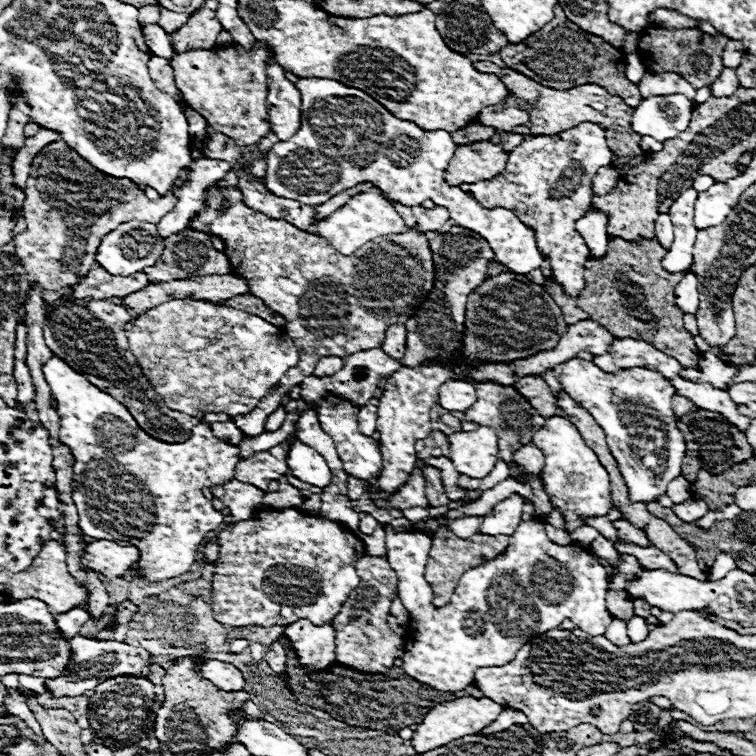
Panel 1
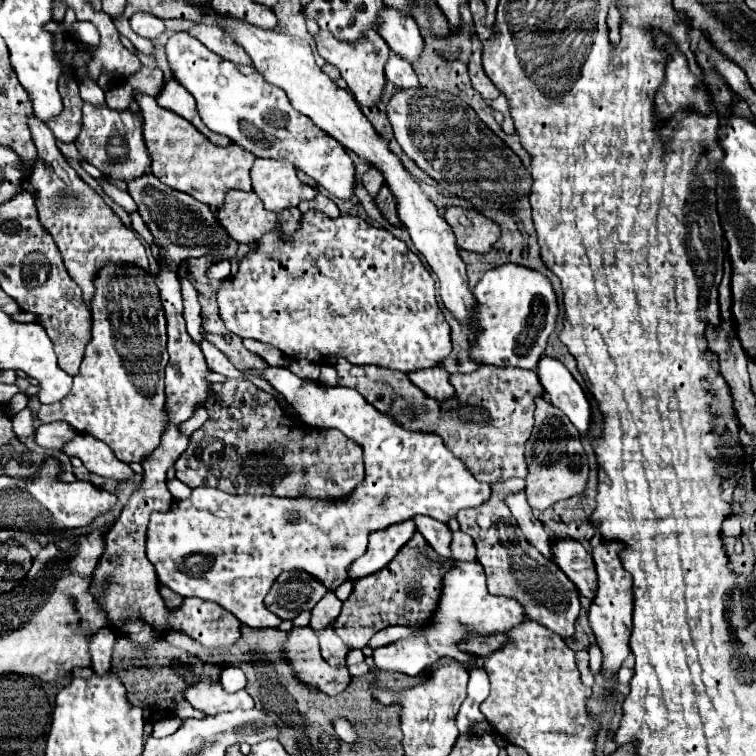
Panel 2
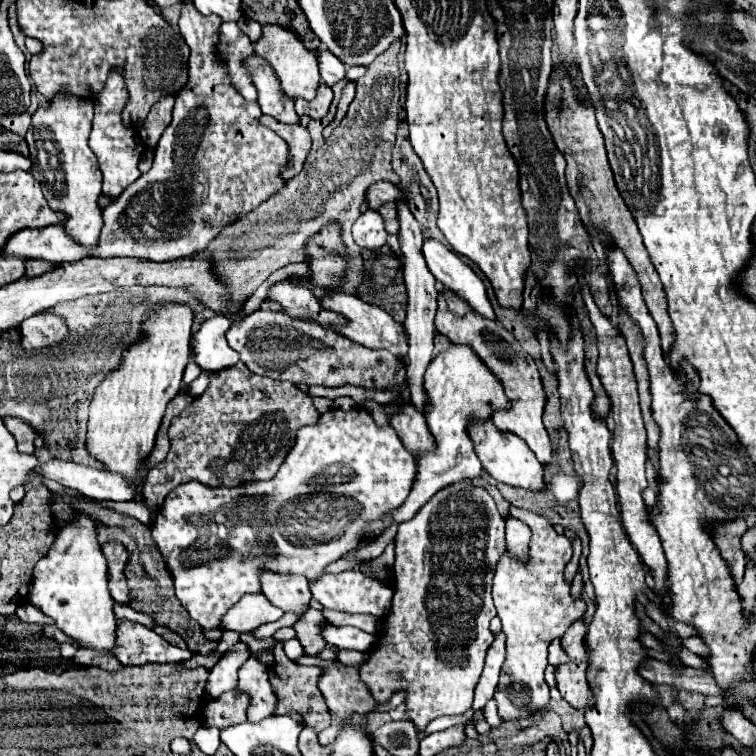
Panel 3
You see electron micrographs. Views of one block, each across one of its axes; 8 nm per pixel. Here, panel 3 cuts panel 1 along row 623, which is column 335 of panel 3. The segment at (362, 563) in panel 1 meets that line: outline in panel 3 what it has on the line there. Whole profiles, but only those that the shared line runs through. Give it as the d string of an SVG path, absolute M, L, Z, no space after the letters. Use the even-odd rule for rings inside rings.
M260 308L232 324L228 344L240 354L250 372L274 380L308 386L360 386L368 390L392 390L406 380L404 362L388 350L370 350L320 324L292 320L282 312Z

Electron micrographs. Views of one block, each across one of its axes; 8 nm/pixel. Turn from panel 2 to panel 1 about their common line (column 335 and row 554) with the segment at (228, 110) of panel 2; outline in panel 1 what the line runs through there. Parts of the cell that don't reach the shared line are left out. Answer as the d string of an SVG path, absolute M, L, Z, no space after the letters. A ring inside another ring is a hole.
M52 356L42 366L42 374L56 400L60 418L58 438L70 448L76 460L72 500L78 510L78 528L82 534L94 540L112 538L122 542L122 536L142 540L144 548L138 548L140 560L136 570L148 582L176 578L188 572L196 562L204 536L220 526L224 518L202 494L202 488L218 486L234 478L236 464L240 462L238 448L216 438L208 422L196 424L192 436L180 444L168 444L148 436L126 406L92 386L84 374L74 372L58 356ZM96 458L106 464L88 464ZM130 490L140 498L130 498Z

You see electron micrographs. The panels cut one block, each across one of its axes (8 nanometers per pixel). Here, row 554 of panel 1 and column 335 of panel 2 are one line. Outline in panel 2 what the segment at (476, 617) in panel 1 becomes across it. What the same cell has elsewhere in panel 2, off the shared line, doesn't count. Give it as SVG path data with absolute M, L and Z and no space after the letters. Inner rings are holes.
M268 366L260 378L281 393L293 405L300 419L312 428L336 429L356 438L366 456L366 478L354 492L340 500L320 498L278 498L278 496L232 496L218 488L194 488L186 500L174 500L168 512L152 512L146 556L156 568L160 584L168 586L180 596L196 596L212 600L232 612L242 624L250 628L276 628L280 620L264 606L264 596L272 588L276 576L282 572L302 570L322 582L328 592L334 592L350 576L350 566L368 548L368 536L392 524L412 520L414 516L430 516L438 522L448 522L464 508L478 508L490 498L490 486L478 482L468 468L456 458L436 434L410 432L398 426L392 418L372 408L356 390L342 386L306 384L286 368Z

